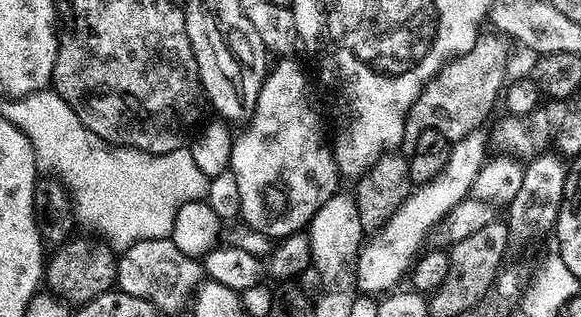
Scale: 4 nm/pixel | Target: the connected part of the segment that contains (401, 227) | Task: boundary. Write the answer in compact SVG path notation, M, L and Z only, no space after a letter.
M476 128L464 138L452 143L447 152L441 172L426 184L414 187L404 198L396 213L386 221L380 230L375 232L360 247L354 267L356 289L366 295L377 292L392 291L403 275L410 269L414 258L420 251L423 238L430 235L430 226L435 218L446 217L456 205L465 200L475 185L476 176L484 171L485 154L489 152L488 133Z

